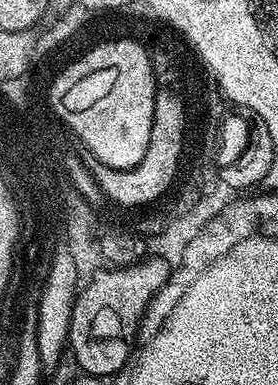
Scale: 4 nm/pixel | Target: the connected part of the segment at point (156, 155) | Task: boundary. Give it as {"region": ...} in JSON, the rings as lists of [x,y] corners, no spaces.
{"region":[[[173,88],[158,89],[155,96],[155,112],[151,120],[151,140],[147,144],[147,152],[143,152],[143,160],[139,160],[139,164],[126,170],[111,168],[103,163],[94,166],[101,184],[108,191],[113,206],[121,201],[130,207],[144,208],[154,202],[156,198],[162,198],[173,189],[178,181],[177,175],[181,169],[177,163],[177,152],[180,150],[181,125],[187,121],[187,114],[185,114],[185,106],[181,103],[181,98],[175,90]]]}

